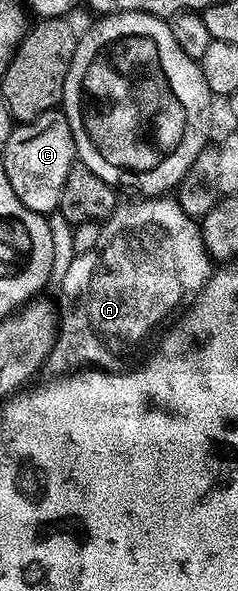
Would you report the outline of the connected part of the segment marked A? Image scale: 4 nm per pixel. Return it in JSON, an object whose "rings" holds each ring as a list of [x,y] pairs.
{"rings":[[[140,198],[137,199],[137,201],[137,204],[121,203],[116,211],[113,212],[107,220],[103,221],[100,237],[98,238],[98,246],[86,254],[73,256],[70,266],[66,270],[66,278],[62,278],[62,282],[58,286],[60,300],[58,299],[56,341],[46,361],[47,371],[52,371],[53,373],[51,375],[53,377],[59,378],[65,374],[71,373],[73,370],[120,370],[125,366],[131,365],[133,363],[131,360],[135,358],[136,351],[143,346],[144,339],[152,335],[155,337],[157,335],[156,327],[158,327],[167,316],[173,315],[172,317],[175,317],[181,309],[191,305],[193,301],[199,297],[200,291],[202,291],[204,285],[208,283],[208,277],[211,276],[214,271],[213,261],[208,255],[208,251],[204,245],[204,239],[200,233],[200,224],[197,223],[195,219],[187,216],[187,214],[183,212],[182,206],[177,204],[175,199]]]}

